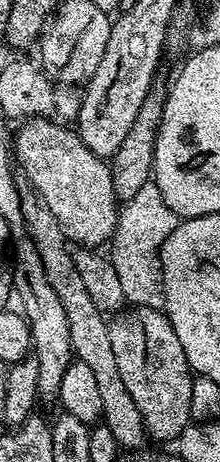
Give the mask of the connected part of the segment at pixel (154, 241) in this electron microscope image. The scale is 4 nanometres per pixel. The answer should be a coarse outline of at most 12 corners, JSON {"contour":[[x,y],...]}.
{"contour":[[151,180],[124,199],[111,259],[126,303],[161,310],[179,219]]}

